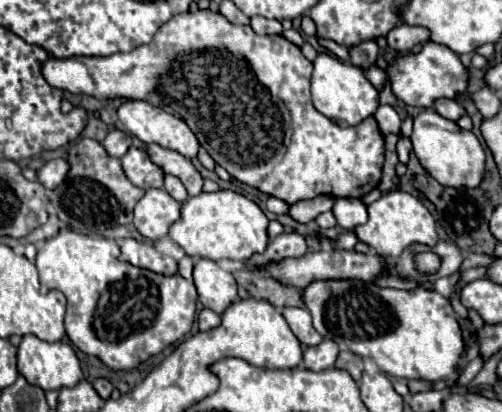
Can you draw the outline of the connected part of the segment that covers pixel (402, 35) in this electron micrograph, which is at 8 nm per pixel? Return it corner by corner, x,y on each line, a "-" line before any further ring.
398,24
396,28
390,30
388,38
388,46
396,52
408,52
412,50
416,44
424,44
430,40
428,30
420,28
420,26
410,26
410,24

